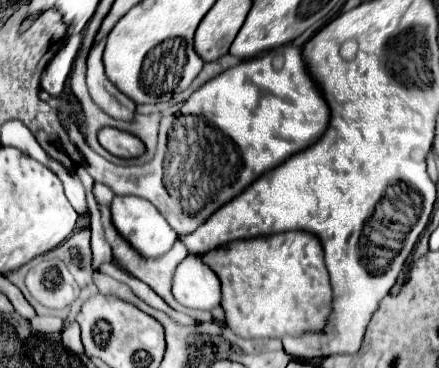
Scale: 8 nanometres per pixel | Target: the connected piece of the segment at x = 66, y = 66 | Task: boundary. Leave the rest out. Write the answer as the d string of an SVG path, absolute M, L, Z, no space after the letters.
M81 34L67 38L65 46L55 54L51 64L47 64L47 68L41 76L41 88L45 92L49 92L53 98L61 96L61 92L65 88L65 80L71 72L71 64L73 64L73 58L75 58L79 46L81 46Z

